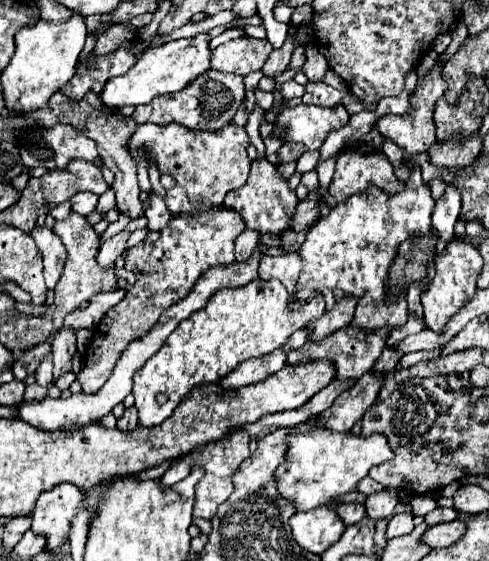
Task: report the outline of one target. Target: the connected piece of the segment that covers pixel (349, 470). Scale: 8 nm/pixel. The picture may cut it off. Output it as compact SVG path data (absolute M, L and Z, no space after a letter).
M311 417L309 431L293 431L287 437L287 459L277 467L277 491L297 501L299 511L309 511L321 505L335 507L335 499L343 493L355 491L357 483L369 473L373 465L379 465L387 459L393 459L393 451L387 445L383 435L351 435L351 433L333 433L317 423L317 417Z

